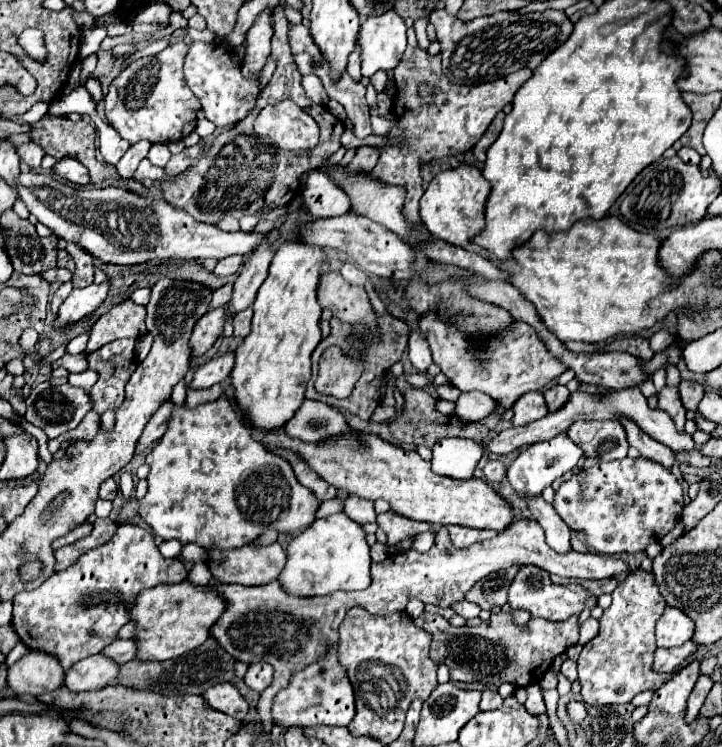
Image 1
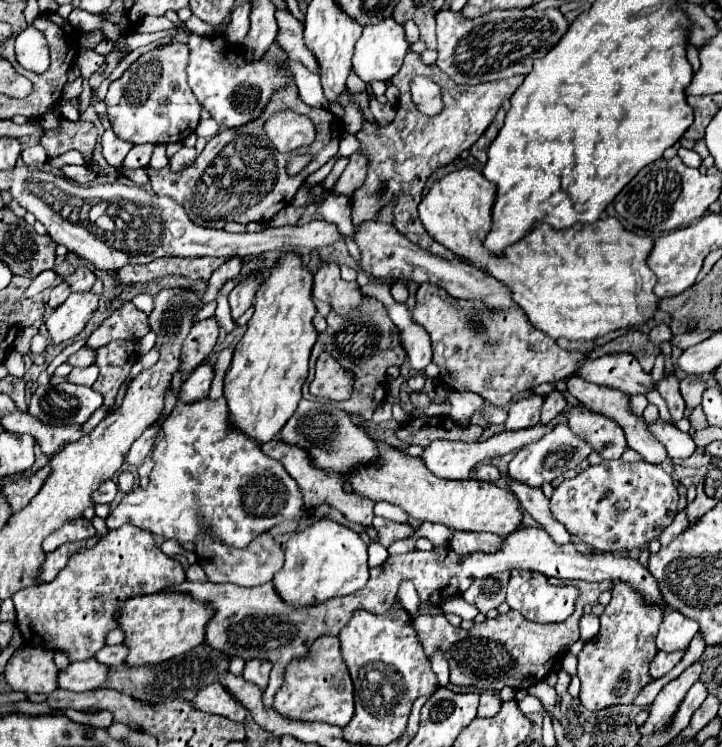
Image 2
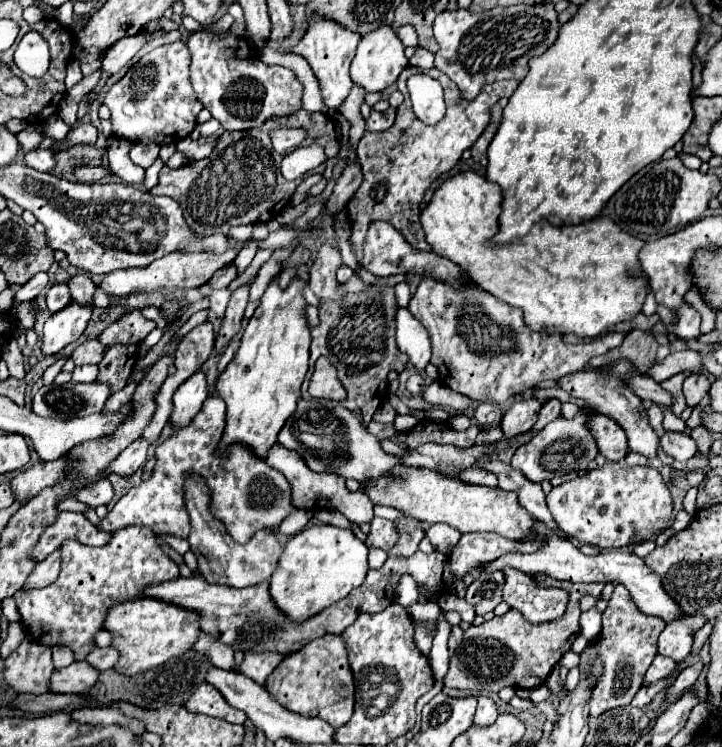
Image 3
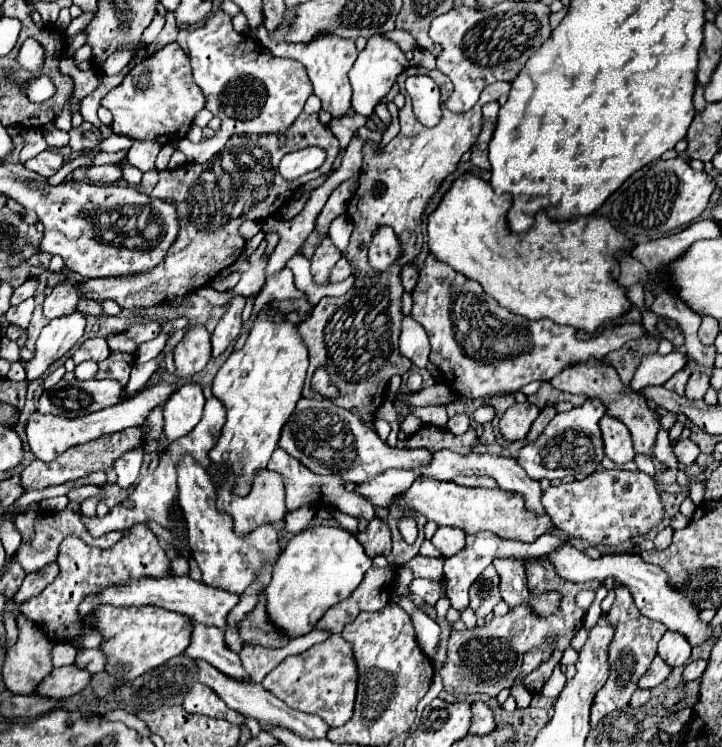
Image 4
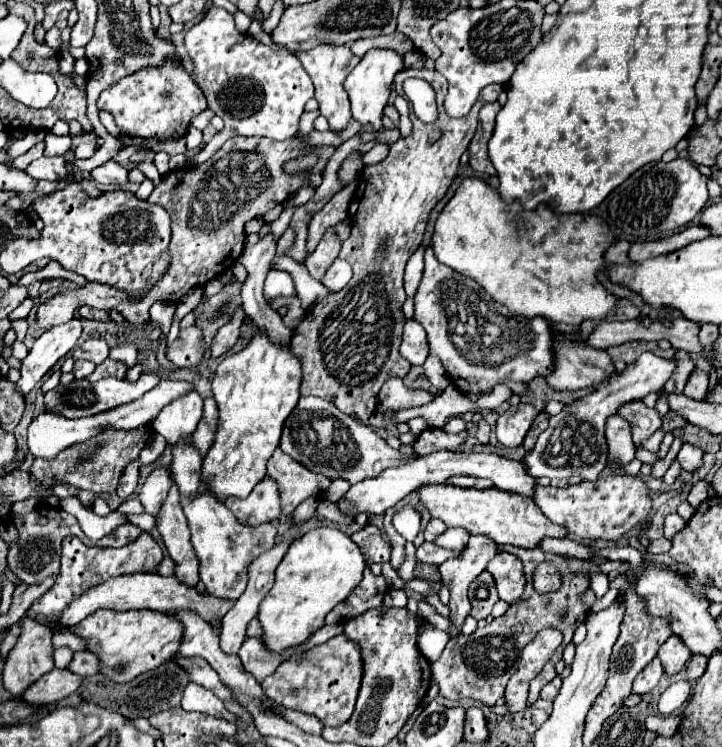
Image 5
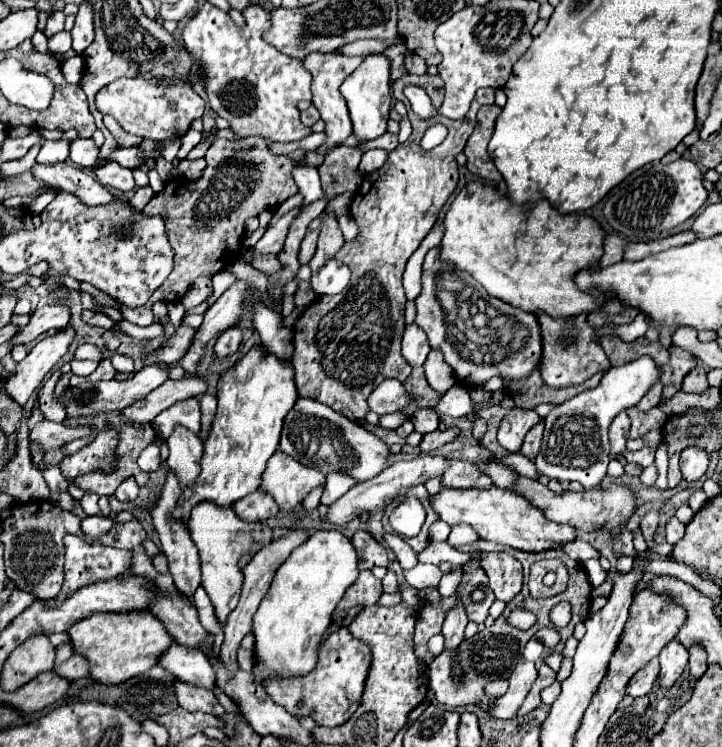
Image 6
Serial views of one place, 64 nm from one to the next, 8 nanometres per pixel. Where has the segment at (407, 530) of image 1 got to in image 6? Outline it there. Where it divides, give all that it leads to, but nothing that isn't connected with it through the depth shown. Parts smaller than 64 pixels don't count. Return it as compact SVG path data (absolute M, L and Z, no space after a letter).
M358 530L352 536L352 544L358 554L358 568L360 570L372 570L374 566L388 566L386 548L378 544L368 532Z

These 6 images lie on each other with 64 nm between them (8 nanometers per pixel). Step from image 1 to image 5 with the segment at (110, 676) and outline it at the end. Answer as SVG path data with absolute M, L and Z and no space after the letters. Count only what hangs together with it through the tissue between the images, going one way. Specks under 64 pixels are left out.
M54 668L52 672L38 678L38 682L34 682L34 686L30 686L30 690L26 690L26 694L20 694L18 698L22 698L30 706L46 706L74 694L80 682L82 676L76 676L70 670Z

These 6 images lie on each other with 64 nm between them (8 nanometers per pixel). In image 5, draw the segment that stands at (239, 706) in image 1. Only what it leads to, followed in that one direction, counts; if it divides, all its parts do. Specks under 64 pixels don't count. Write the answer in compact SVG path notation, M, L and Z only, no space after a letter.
M190 682L186 688L184 688L184 694L182 694L182 708L188 710L188 712L202 712L202 714L210 714L210 716L216 716L216 718L224 718L228 722L236 722L236 716L230 714L222 700L214 696L214 692L210 690L204 690L202 686Z

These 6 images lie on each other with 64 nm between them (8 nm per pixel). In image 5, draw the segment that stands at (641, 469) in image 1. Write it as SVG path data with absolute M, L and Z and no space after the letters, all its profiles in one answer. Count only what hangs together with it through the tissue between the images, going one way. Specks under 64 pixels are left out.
M600 476L596 482L580 482L566 488L534 486L534 502L554 524L564 526L570 534L594 540L616 540L636 526L642 526L650 514L650 496L646 484L634 476Z

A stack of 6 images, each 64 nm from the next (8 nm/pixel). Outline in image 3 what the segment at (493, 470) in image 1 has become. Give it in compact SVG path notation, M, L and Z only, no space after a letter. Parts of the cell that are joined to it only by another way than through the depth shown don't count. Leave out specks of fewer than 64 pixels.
M464 470L458 480L466 482L466 484L478 484L478 486L488 486L494 488L496 486L496 476L492 472L484 472L484 470Z

